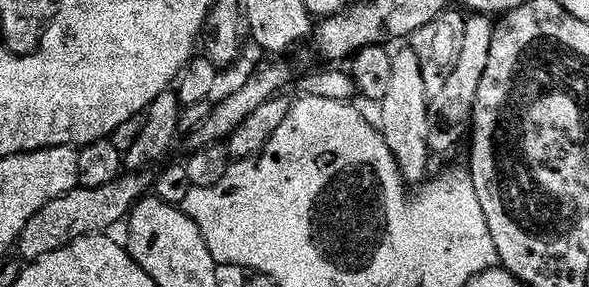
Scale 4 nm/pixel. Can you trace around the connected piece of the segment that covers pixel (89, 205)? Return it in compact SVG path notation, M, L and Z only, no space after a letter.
M146 172L120 176L118 181L109 183L103 188L84 189L77 187L71 193L50 201L27 225L17 242L17 253L24 257L24 262L40 261L53 251L61 251L77 239L92 235L103 235L114 227L118 221L126 222L131 216L137 202L148 196L153 181L147 178Z

